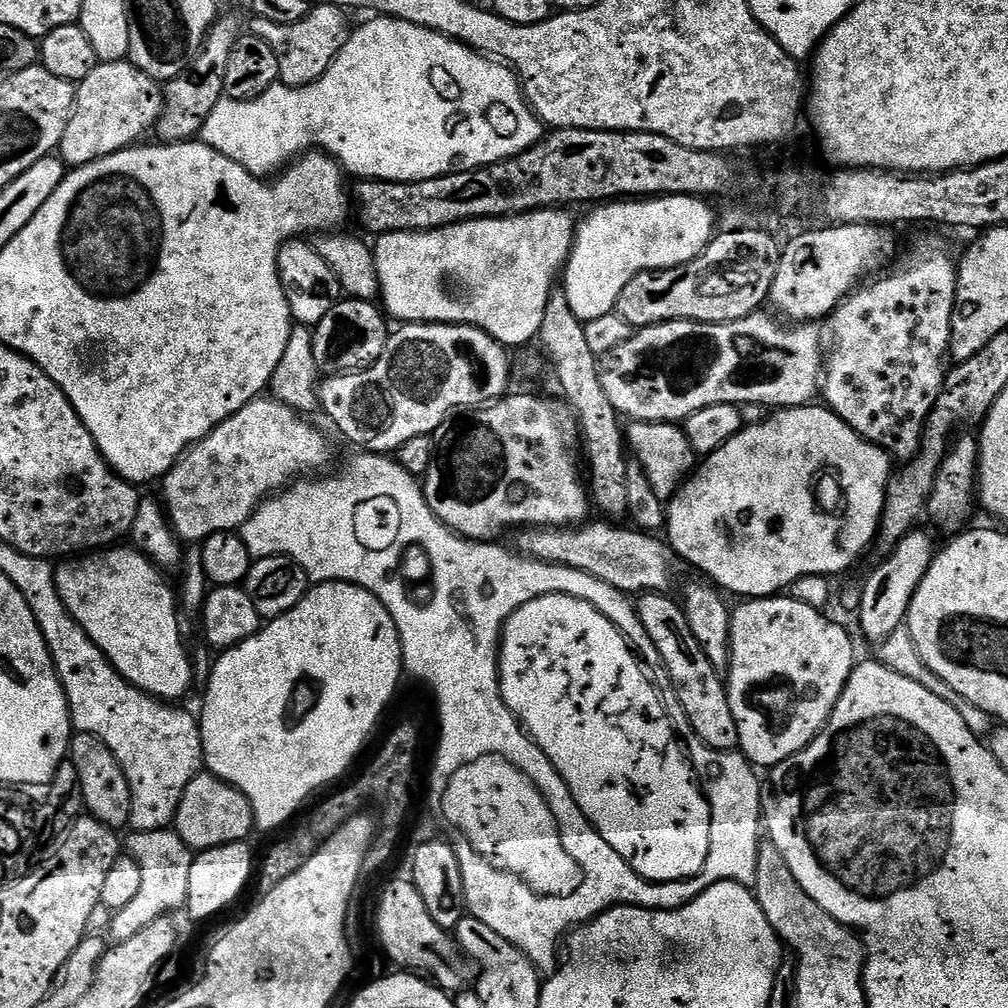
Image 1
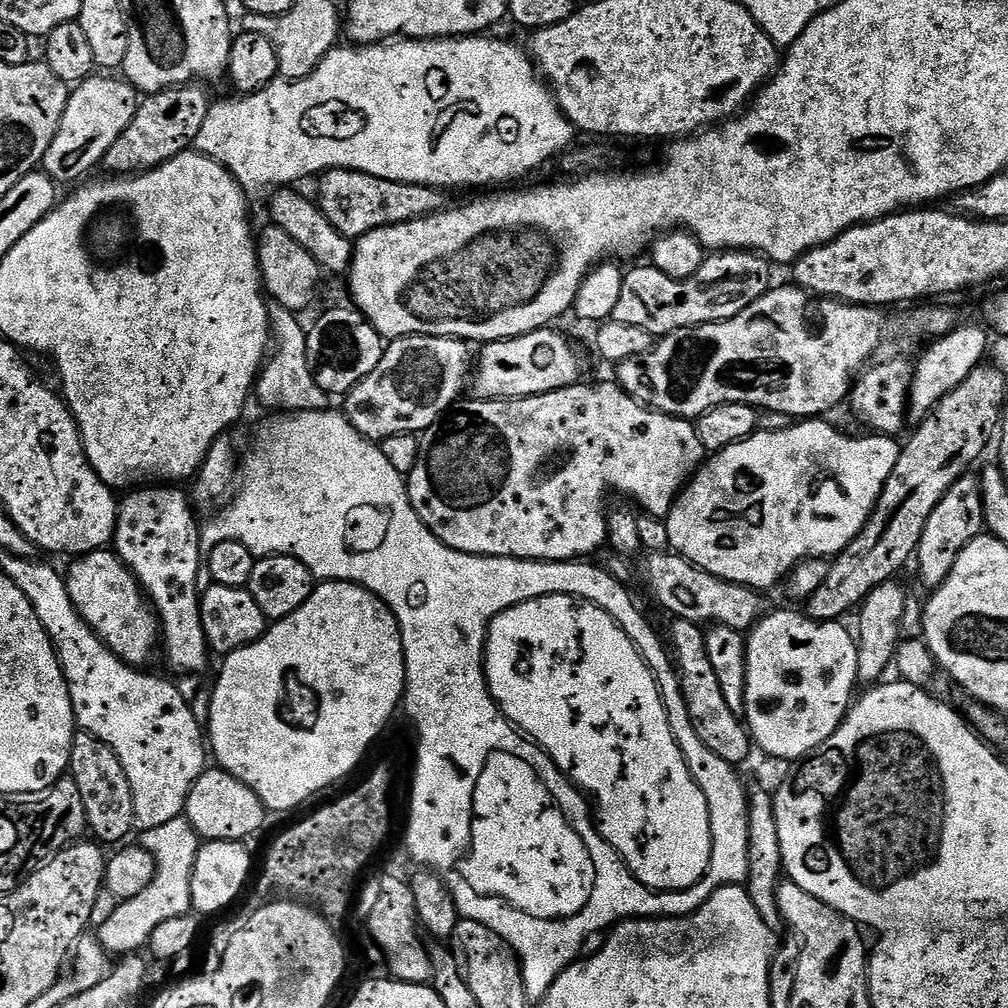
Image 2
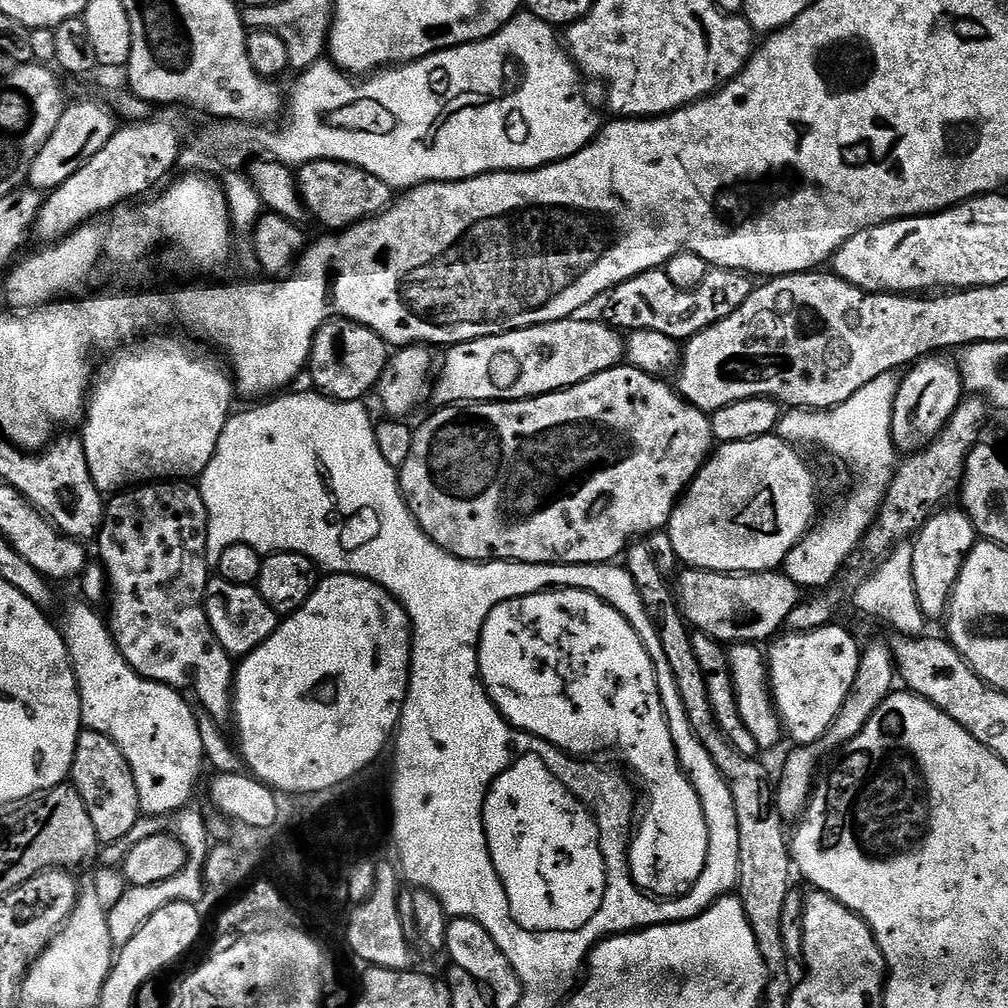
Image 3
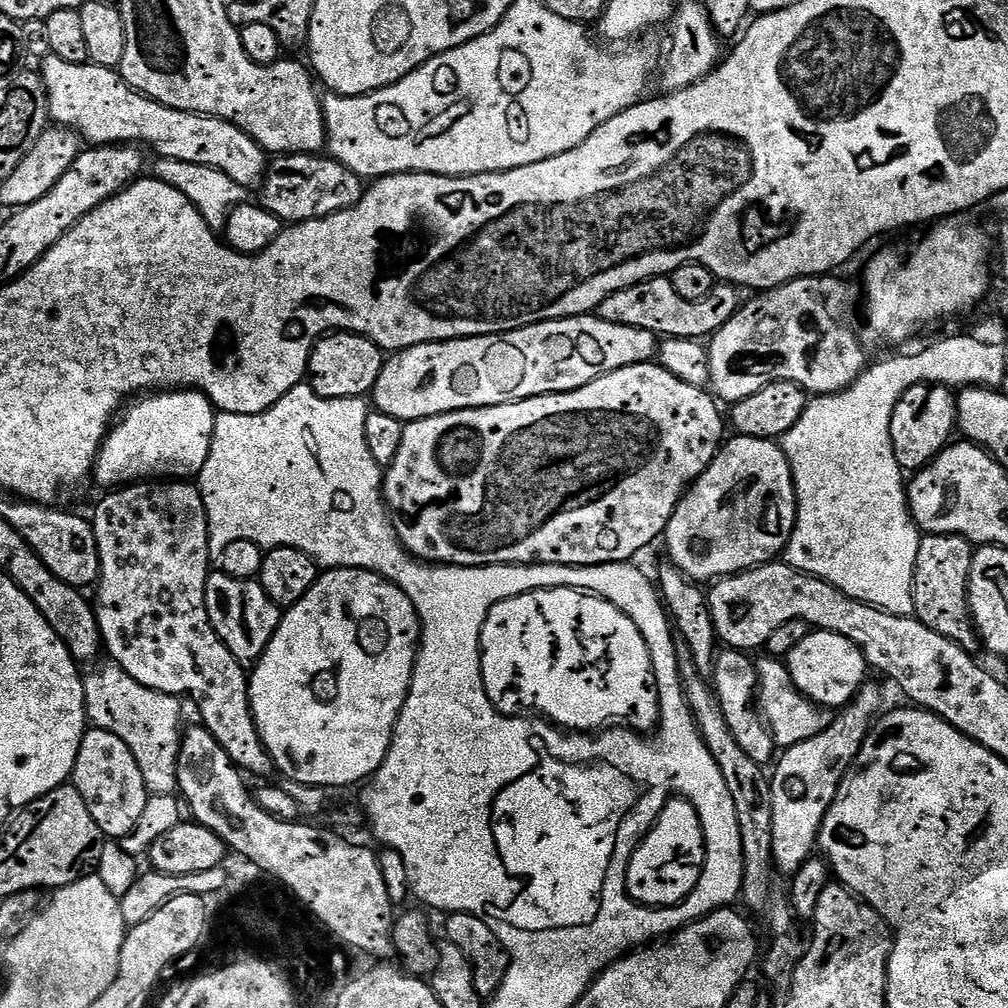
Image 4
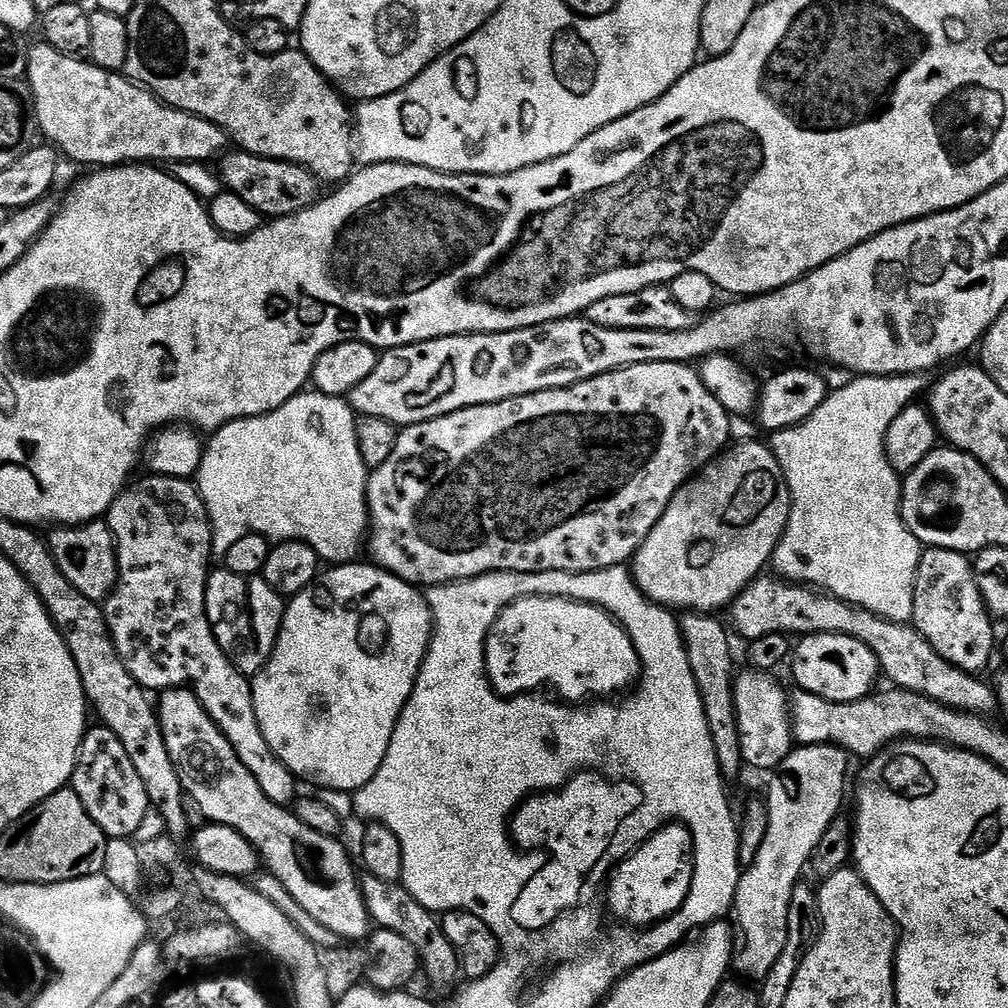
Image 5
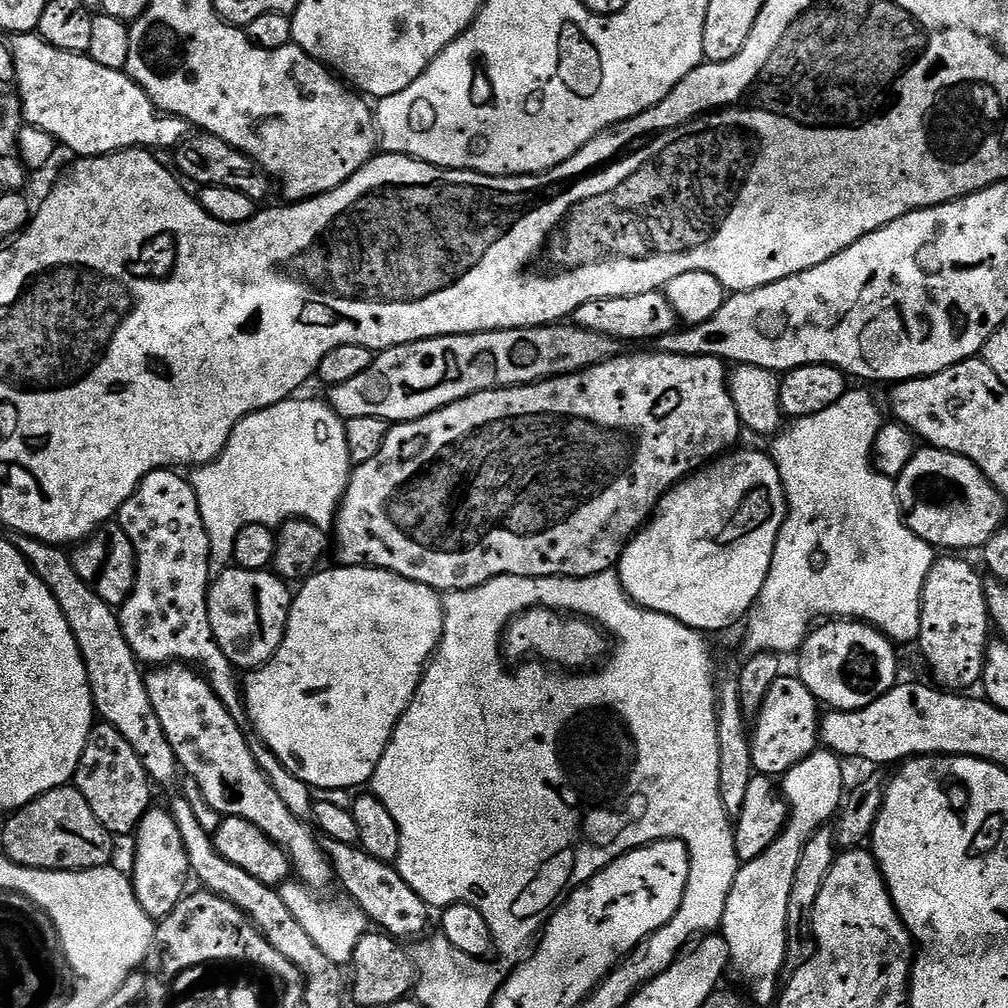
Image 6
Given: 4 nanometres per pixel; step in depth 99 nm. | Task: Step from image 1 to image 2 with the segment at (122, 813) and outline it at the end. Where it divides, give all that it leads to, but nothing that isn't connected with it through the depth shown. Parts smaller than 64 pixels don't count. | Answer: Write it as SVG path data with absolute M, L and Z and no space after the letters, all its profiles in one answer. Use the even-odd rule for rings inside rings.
M77 731L72 738L72 753L68 766L74 783L82 793L82 806L86 806L88 819L87 831L93 832L101 845L120 846L136 828L134 818L134 794L130 790L130 778L126 778L126 770L122 770L122 762L118 762L118 754L106 746L90 732Z

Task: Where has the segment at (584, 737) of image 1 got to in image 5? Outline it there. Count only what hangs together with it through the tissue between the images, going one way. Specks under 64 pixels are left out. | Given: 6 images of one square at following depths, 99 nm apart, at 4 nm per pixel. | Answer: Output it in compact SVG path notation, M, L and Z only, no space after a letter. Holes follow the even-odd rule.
M550 596L547 597L546 604L548 604L548 608L540 608L537 610L537 612L524 612L524 606L526 606L524 600L516 600L511 604L510 606L506 606L503 608L502 611L500 611L500 617L498 617L497 620L495 620L492 624L492 628L488 632L488 641L485 642L484 644L484 657L486 658L486 666L488 667L488 680L489 682L492 683L492 689L497 692L500 696L522 696L525 694L532 694L535 693L537 690L544 690L540 688L548 687L548 688L553 688L555 695L559 697L561 701L564 702L571 702L571 703L579 703L579 702L586 702L589 700L596 700L599 698L608 698L611 696L608 696L610 694L614 694L626 687L628 687L631 683L632 685L639 679L639 674L641 672L641 666L640 666L640 657L638 656L636 652L636 648L633 646L632 639L629 638L629 634L613 617L604 609L599 608L598 606L594 606L593 604L583 604L580 600L567 600L565 596ZM669 826L655 832L650 839L641 844L626 861L628 867L628 888L609 887L606 892L606 908L612 912L617 921L627 922L632 926L647 926L655 924L657 920L663 920L683 906L684 899L692 885L692 876L696 873L696 861L694 859L694 845L692 832L687 826Z

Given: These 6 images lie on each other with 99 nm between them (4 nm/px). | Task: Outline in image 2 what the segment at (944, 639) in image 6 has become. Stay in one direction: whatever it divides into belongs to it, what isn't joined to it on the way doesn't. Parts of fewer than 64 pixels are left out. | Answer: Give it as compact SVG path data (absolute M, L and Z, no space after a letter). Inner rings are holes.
M976 474L960 476L950 490L934 506L934 514L926 521L926 530L922 530L920 544L916 547L914 568L920 571L920 580L928 587L935 590L946 582L950 576L950 570L954 570L954 562L958 562L958 554L974 538L978 538L984 531L984 503L980 493L980 477Z

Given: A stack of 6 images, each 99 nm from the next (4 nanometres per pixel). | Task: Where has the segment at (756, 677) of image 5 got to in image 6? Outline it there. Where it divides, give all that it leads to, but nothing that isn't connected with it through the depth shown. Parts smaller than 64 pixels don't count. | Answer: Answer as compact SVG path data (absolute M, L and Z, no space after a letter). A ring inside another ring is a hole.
M782 674L770 686L762 710L754 717L751 729L752 766L759 775L773 778L783 777L798 762L802 762L820 744L820 722L822 708L816 695L800 680L799 675Z

